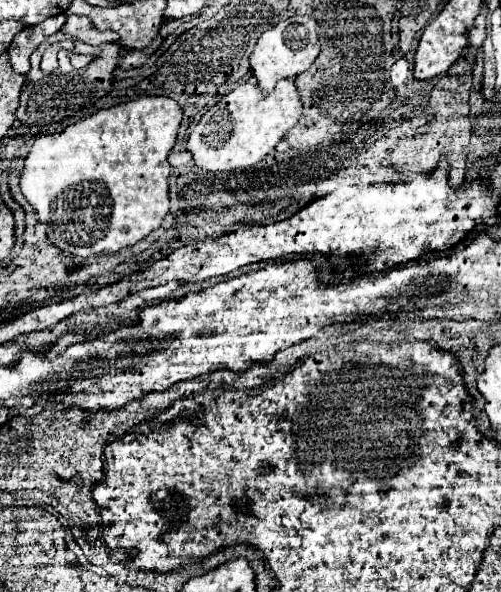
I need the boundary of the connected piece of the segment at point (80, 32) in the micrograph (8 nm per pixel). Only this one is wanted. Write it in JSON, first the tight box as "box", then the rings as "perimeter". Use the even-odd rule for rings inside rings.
{"box":[61,17,119,45],"perimeter":[[[67,17],[67,23],[61,29],[63,33],[71,35],[73,39],[79,39],[83,43],[89,45],[101,45],[101,43],[111,43],[111,41],[119,41],[119,35],[115,35],[113,31],[99,31],[91,25],[91,19],[87,17]]]}

